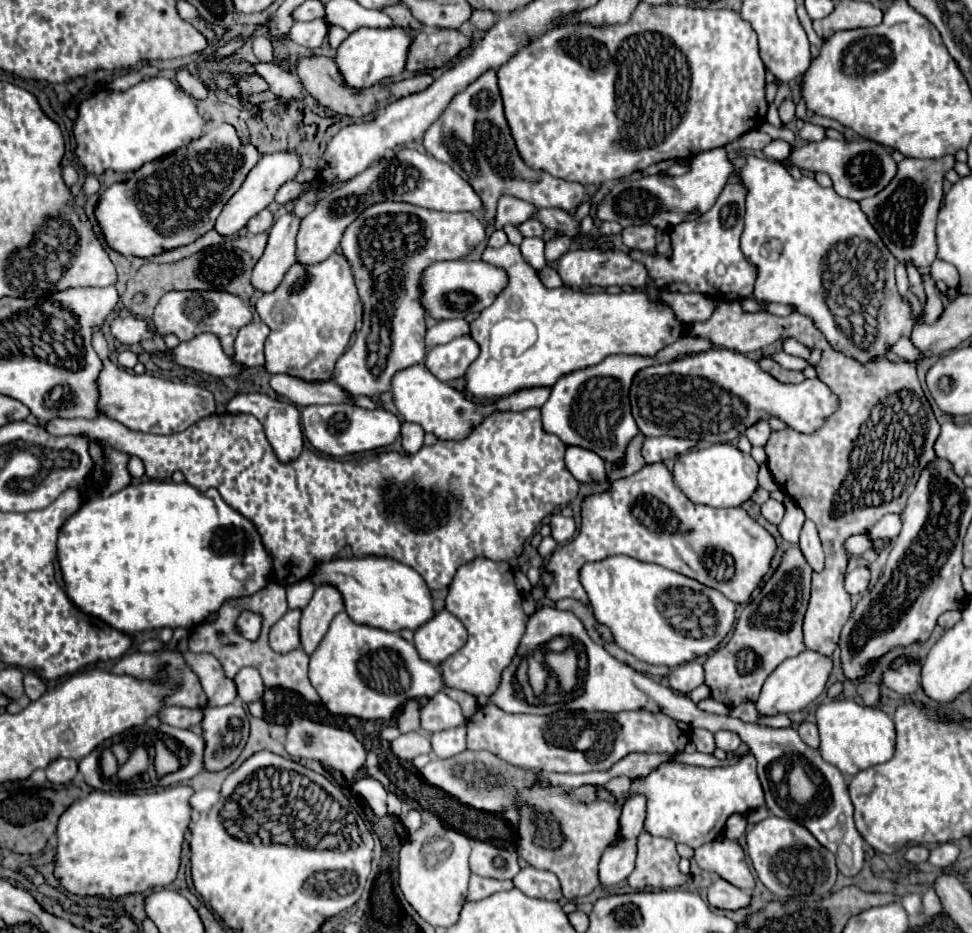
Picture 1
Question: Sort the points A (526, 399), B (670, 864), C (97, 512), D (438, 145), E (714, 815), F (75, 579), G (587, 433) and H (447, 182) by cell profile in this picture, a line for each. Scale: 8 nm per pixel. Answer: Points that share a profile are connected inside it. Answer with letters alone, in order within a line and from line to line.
A
B
C F
D
E
G
H

